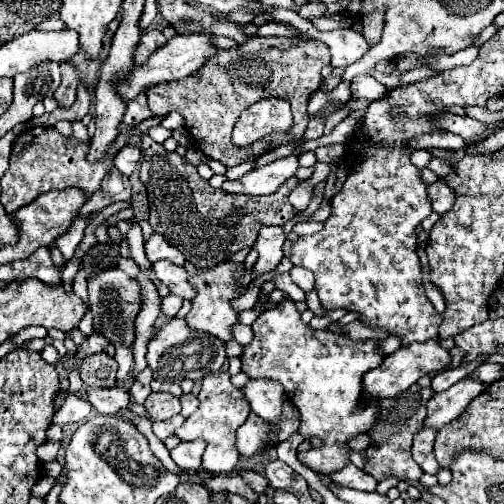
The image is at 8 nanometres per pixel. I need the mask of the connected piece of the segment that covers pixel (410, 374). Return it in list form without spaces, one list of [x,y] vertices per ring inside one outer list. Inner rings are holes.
[[[430,339],[424,343],[412,343],[406,349],[398,349],[396,353],[386,355],[384,361],[376,369],[370,369],[362,377],[362,391],[364,391],[362,401],[366,401],[366,405],[368,405],[368,403],[374,403],[378,399],[394,397],[394,395],[406,391],[410,385],[414,385],[420,377],[440,373],[448,363],[450,363],[450,353],[438,345],[438,339],[434,339],[434,341]]]

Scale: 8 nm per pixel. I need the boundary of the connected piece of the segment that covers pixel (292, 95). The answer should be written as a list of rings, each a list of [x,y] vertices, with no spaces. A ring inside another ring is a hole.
[[[248,37],[234,49],[218,49],[218,53],[208,59],[196,73],[172,83],[162,83],[160,87],[150,87],[146,91],[146,97],[154,115],[162,117],[170,111],[180,113],[186,121],[184,127],[192,135],[194,145],[206,157],[232,167],[266,149],[238,149],[230,141],[230,133],[234,121],[240,117],[240,111],[264,97],[280,97],[292,103],[294,127],[290,131],[290,143],[302,139],[310,121],[310,115],[306,111],[308,99],[320,87],[320,69],[328,63],[328,45],[322,41],[298,41],[294,37]]]

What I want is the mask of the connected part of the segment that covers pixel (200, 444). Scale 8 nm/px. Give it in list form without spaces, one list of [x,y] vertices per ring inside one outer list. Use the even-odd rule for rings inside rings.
[[[196,439],[196,441],[188,441],[188,443],[180,443],[178,447],[174,447],[170,451],[172,459],[176,461],[176,465],[184,471],[196,471],[202,465],[202,453],[204,453],[204,441]]]

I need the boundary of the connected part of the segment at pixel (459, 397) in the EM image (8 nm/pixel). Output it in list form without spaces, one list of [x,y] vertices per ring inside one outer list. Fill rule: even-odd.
[[[466,377],[460,383],[452,385],[448,391],[436,393],[428,401],[428,415],[424,419],[424,427],[432,427],[432,429],[440,431],[448,423],[452,423],[454,419],[464,415],[468,405],[470,405],[470,401],[476,395],[480,395],[482,389],[484,389],[482,381]]]

